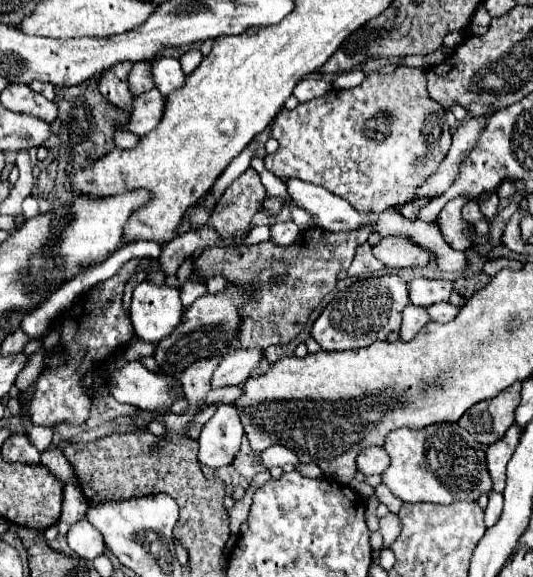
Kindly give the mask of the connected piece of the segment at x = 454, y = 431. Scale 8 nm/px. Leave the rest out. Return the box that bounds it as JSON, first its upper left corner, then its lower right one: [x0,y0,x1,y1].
[382,423,492,505]

